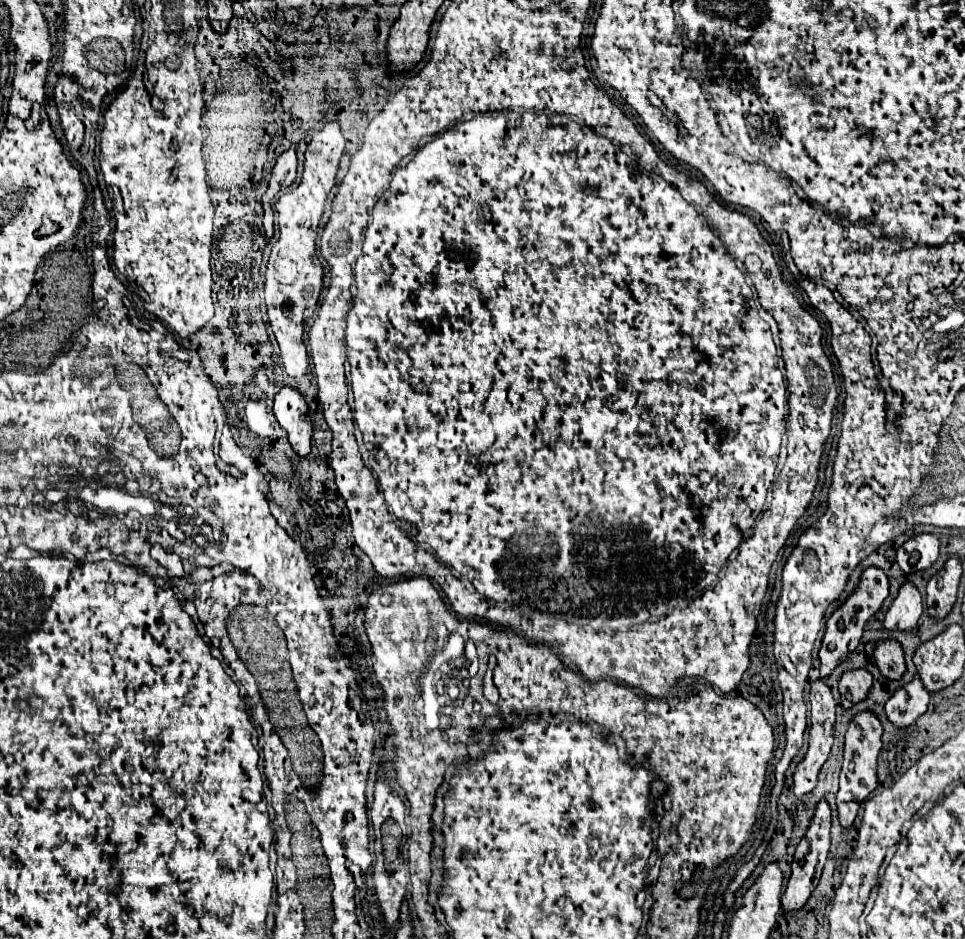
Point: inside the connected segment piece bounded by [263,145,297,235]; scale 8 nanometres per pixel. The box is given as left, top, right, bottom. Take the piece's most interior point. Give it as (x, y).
(283, 174)

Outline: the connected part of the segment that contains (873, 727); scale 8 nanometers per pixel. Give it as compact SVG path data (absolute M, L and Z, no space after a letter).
M865 709L857 713L847 727L845 733L845 745L843 745L843 765L839 773L839 793L837 793L837 809L839 809L839 821L843 827L851 827L859 805L867 799L867 795L877 787L877 755L881 751L881 721L879 717Z

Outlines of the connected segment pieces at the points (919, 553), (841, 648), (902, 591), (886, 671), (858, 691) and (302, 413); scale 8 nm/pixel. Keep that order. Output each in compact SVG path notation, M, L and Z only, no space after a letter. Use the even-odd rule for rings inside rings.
M919 533L897 547L897 563L909 575L913 571L923 571L939 555L939 539L931 533Z
M865 567L861 573L861 579L855 585L855 591L849 595L849 599L845 599L845 603L841 607L837 607L831 617L825 623L825 635L823 635L823 643L821 643L821 651L819 651L819 659L821 659L821 677L827 677L835 665L839 663L839 659L845 659L859 643L861 635L863 635L863 627L867 623L867 619L881 607L881 603L885 601L885 597L889 595L889 581L883 569L879 567Z
M905 581L899 587L899 593L895 597L895 601L891 603L883 627L885 629L911 629L915 627L917 619L921 617L921 593L917 591L917 587L911 581Z
M879 641L873 649L873 659L887 679L899 679L905 673L905 661L903 661L903 649L899 641Z
M851 669L845 671L839 679L839 693L841 693L841 705L847 709L855 705L857 701L867 697L867 691L871 689L873 677L865 669Z
M285 385L273 401L273 415L277 423L287 431L289 443L293 449L305 457L311 451L311 437L313 437L313 421L309 413L307 399L295 387Z

